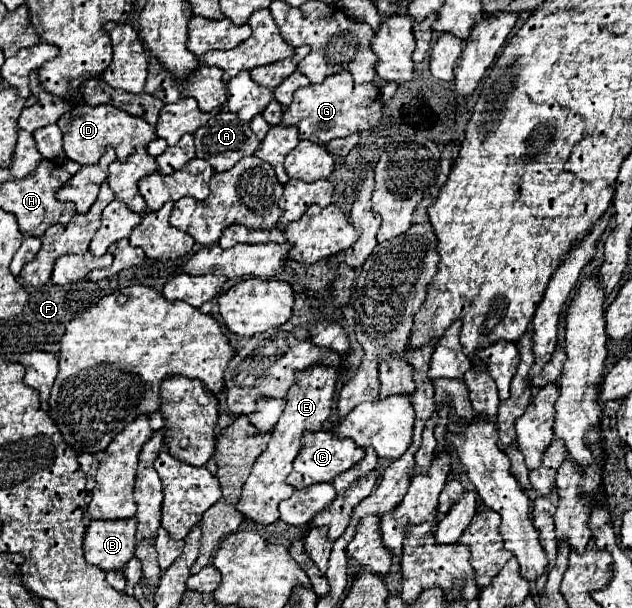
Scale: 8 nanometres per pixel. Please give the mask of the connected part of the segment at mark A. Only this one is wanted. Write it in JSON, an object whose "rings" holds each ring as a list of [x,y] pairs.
{"rings":[[[218,112],[218,114],[214,114],[206,122],[206,126],[202,126],[202,128],[198,128],[194,132],[194,140],[196,140],[196,158],[208,160],[216,172],[230,170],[230,166],[234,166],[244,156],[252,156],[256,152],[256,148],[260,146],[260,140],[250,130],[250,124],[242,122],[232,112]]]}

